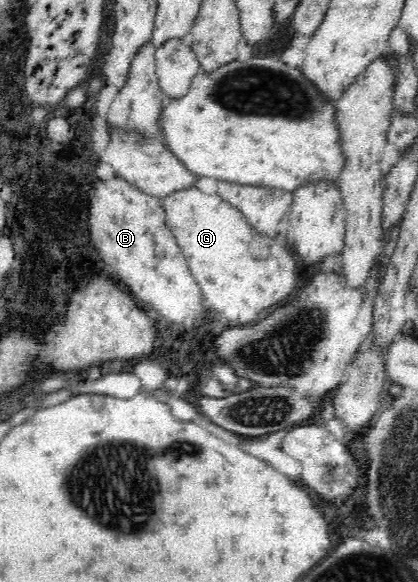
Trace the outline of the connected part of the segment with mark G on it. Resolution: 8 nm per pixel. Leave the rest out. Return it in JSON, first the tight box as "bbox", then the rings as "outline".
{"bbox":[161,186,303,325],"outline":[[[194,186],[174,191],[161,198],[161,202],[166,212],[166,224],[174,234],[176,243],[188,262],[190,272],[202,287],[206,303],[214,307],[218,313],[222,313],[226,319],[242,325],[256,323],[268,313],[268,309],[272,311],[274,307],[286,303],[292,295],[300,291],[303,285],[300,285],[302,281],[298,275],[296,261],[284,249],[284,244],[280,245],[280,242],[252,227],[238,208],[224,201],[217,193],[209,195]]]}

